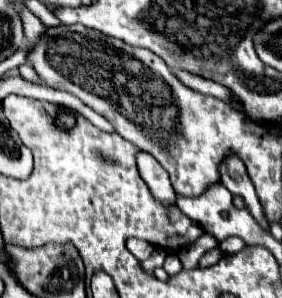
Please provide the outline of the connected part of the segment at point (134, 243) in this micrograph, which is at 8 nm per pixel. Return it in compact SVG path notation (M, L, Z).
M128 238L128 240L126 240L126 246L128 246L128 250L130 250L138 260L146 260L146 258L152 254L152 250L154 250L152 244L148 244L148 242L144 242L144 240L138 240L138 238Z

